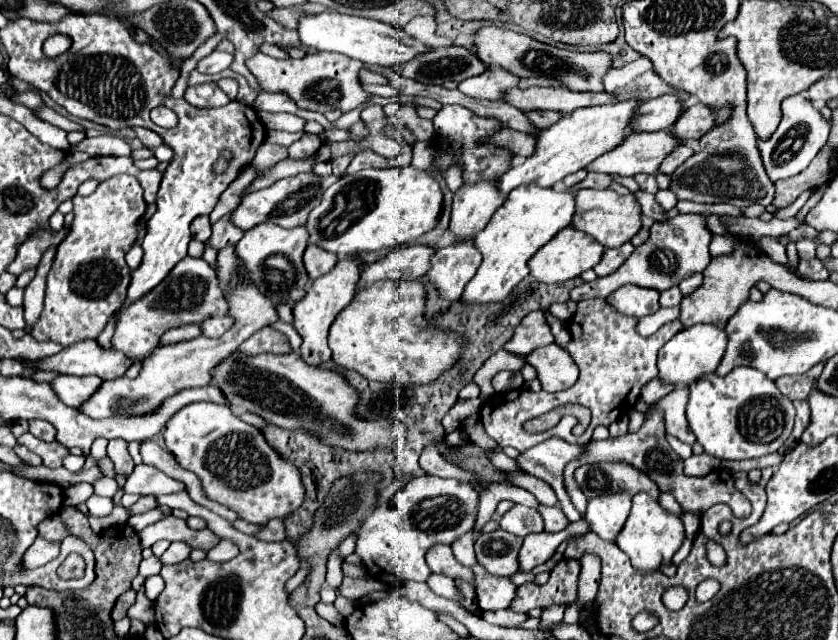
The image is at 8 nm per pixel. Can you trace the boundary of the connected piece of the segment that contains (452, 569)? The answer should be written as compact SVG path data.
M434 546L434 548L426 554L426 562L432 573L464 580L464 582L468 582L470 586L476 584L476 582L474 582L476 576L472 576L472 570L460 566L460 564L454 560L454 554L452 554L450 546Z

